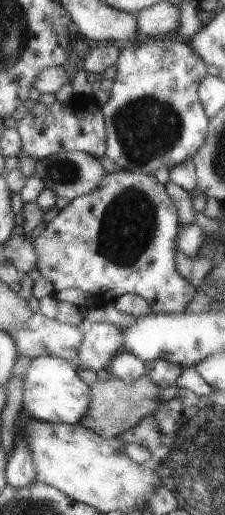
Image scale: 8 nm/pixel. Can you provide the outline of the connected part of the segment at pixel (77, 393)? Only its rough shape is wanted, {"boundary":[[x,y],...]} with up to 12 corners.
{"boundary":[[57,356],[30,361],[23,409],[35,420],[79,424],[90,386]]}

